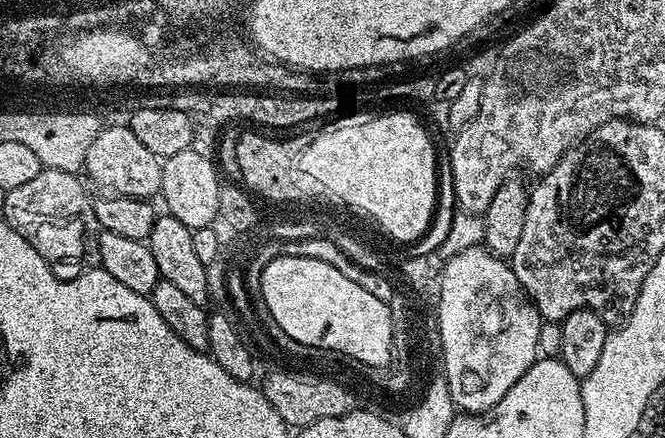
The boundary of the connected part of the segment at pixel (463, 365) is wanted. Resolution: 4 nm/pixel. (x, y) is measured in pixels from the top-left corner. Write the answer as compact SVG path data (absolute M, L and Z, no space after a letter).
M477 246L467 248L458 254L447 257L443 262L445 263L444 268L442 266L442 271L440 272L441 296L439 304L437 304L438 313L440 314L437 319L440 326L440 342L448 348L448 371L443 375L448 380L452 401L456 403L457 409L461 413L479 414L487 412L489 408L495 406L507 394L510 386L514 386L514 382L518 382L518 378L522 378L522 374L526 374L526 370L530 370L530 366L536 363L538 359L538 330L542 323L542 317L535 304L532 303L532 299L524 291L524 287L518 282L511 263L507 259L494 255L483 246Z

